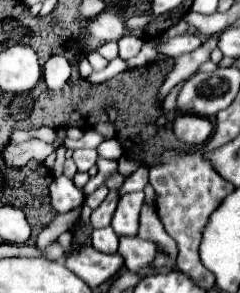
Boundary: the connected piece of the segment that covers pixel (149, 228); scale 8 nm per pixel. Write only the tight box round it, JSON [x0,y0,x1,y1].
[139,203,177,261]

